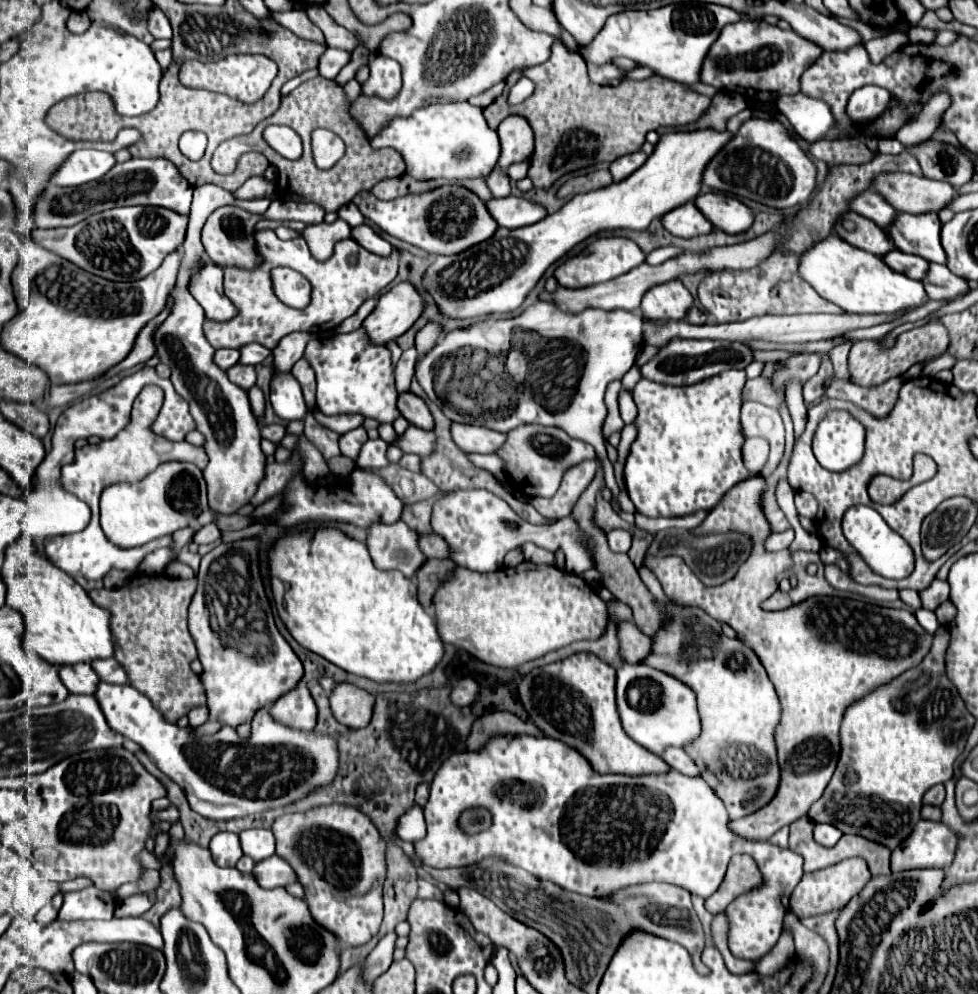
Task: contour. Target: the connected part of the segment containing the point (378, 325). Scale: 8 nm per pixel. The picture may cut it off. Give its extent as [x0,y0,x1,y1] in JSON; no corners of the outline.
[363,283,421,345]

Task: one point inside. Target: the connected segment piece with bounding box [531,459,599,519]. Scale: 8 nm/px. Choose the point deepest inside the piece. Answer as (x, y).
(576, 480)

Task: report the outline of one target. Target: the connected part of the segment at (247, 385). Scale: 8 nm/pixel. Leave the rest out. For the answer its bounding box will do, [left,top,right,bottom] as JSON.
[227,363,257,391]

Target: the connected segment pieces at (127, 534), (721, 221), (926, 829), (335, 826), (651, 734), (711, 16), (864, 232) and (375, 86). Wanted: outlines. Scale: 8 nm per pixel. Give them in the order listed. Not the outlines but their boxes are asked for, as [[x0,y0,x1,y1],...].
[[101,461,207,547],[695,193,755,235],[891,819,961,871],[271,807,385,945],[617,661,701,755],[581,3,741,83],[837,211,897,257],[361,53,401,99]]

